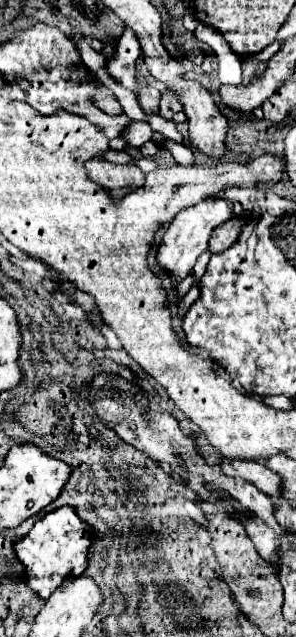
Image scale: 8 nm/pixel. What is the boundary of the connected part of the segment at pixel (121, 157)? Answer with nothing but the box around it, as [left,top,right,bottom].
[102,149,134,164]

